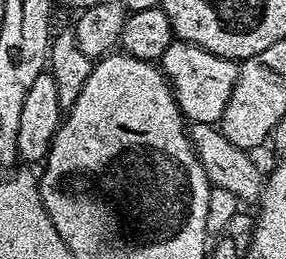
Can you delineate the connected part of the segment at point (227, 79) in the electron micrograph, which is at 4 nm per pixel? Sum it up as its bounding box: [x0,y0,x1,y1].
[159,41,238,124]

